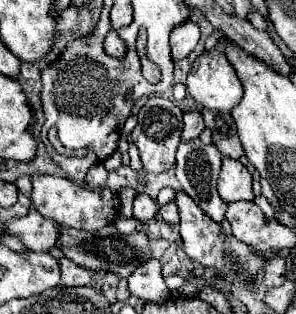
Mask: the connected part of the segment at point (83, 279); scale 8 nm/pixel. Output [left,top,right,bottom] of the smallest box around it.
[59,258,93,286]

